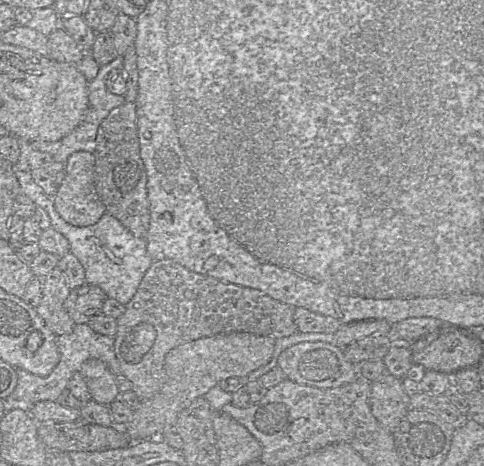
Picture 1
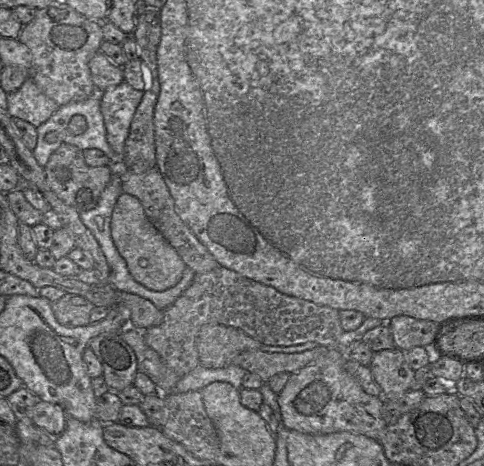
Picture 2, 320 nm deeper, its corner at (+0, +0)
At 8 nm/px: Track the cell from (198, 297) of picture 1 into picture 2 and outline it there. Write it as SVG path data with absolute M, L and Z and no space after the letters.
M222 267L195 274L191 285L163 311L162 322L144 330L144 339L180 378L200 365L195 338L199 329L206 324L240 329L251 338L270 346L315 342L319 346L338 347L344 333L337 309L284 295Z

